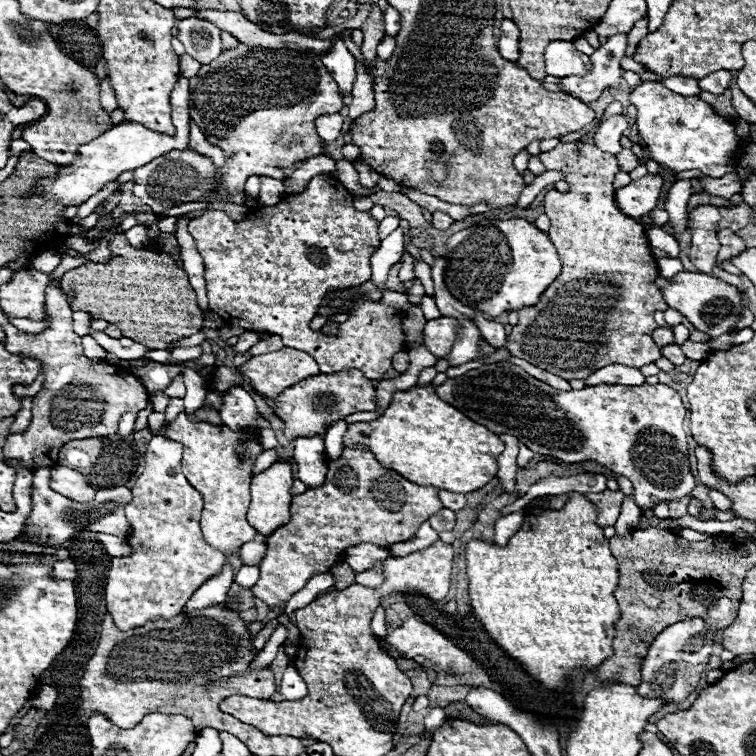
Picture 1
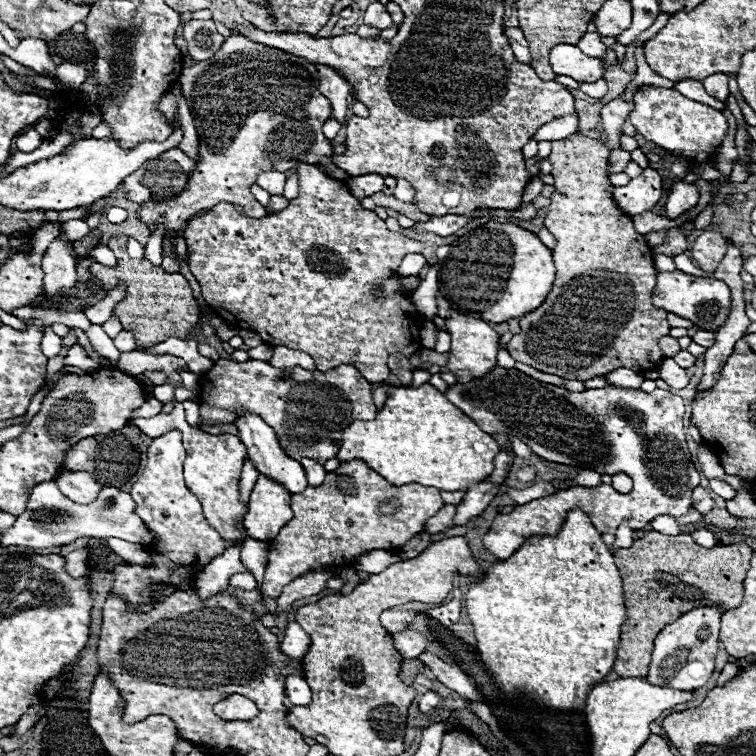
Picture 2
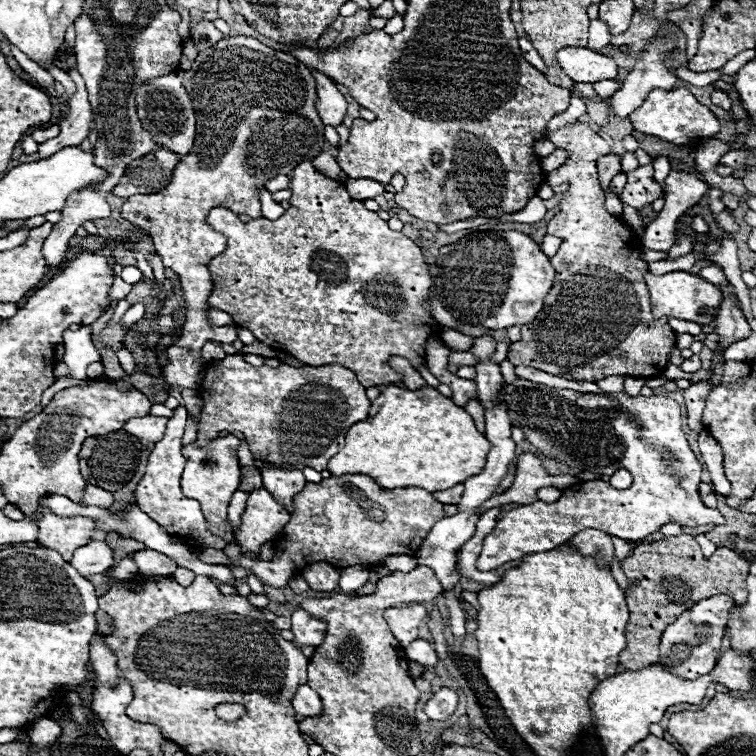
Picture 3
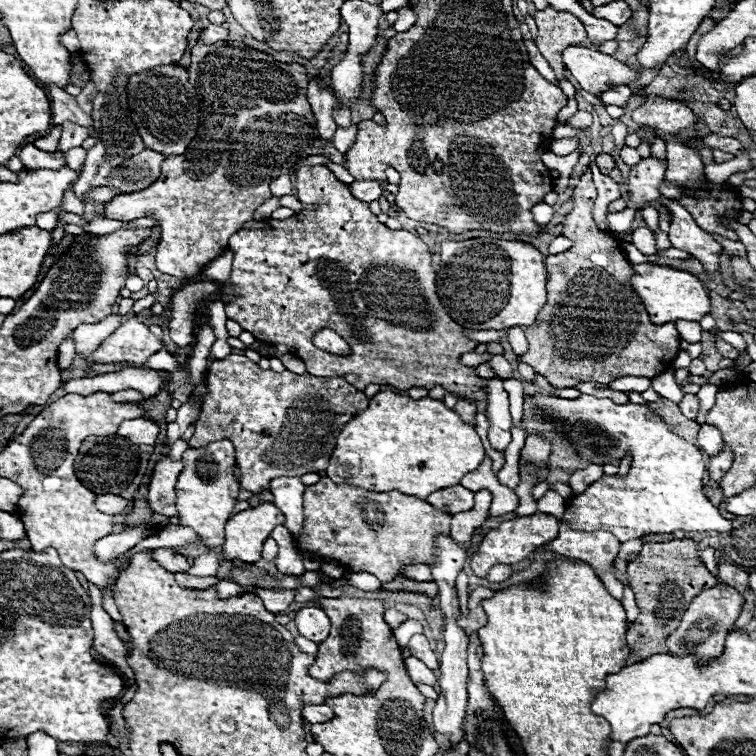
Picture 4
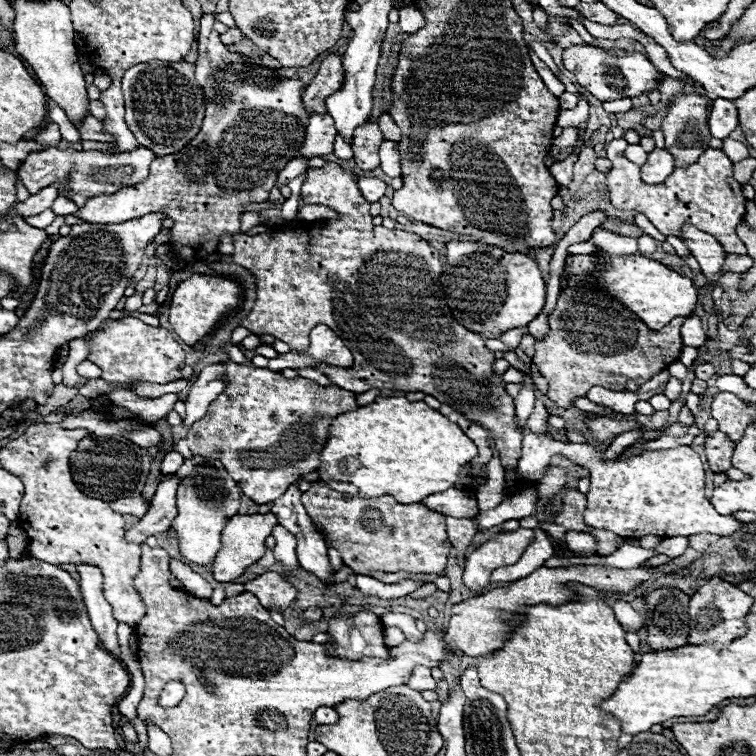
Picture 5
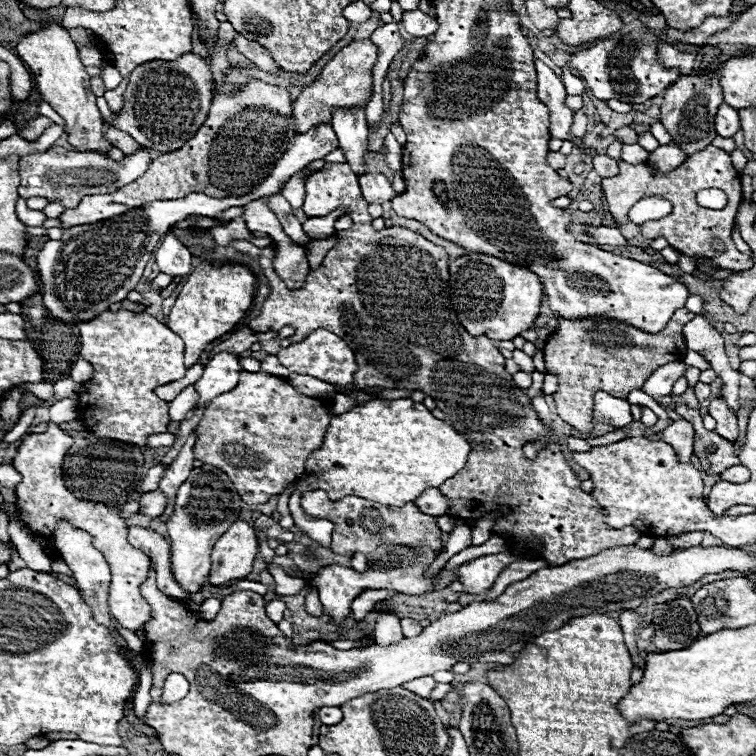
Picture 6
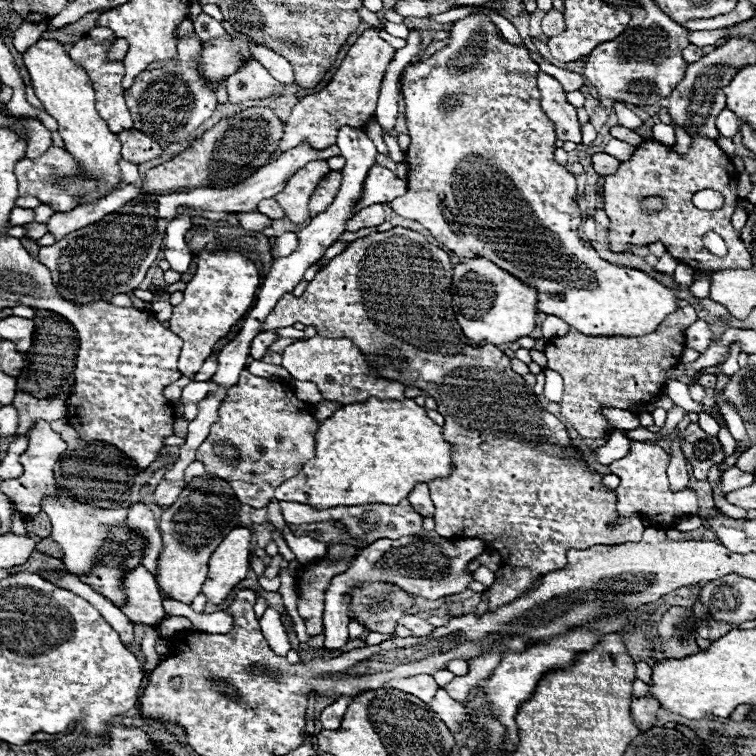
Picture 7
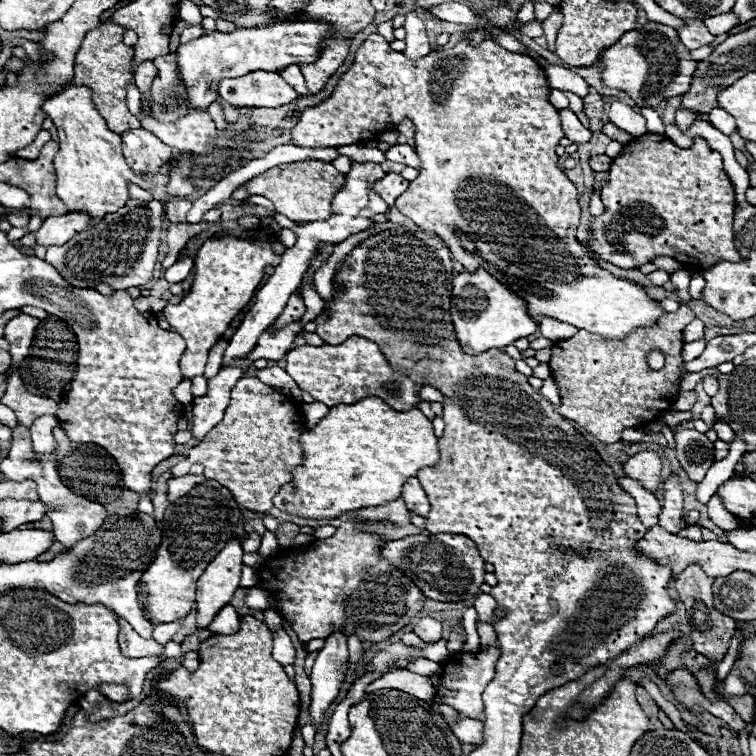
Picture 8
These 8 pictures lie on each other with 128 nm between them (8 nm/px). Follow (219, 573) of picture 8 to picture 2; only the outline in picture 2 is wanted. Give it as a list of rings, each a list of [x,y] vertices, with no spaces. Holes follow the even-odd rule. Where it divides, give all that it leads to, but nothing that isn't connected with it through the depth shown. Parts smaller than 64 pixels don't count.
[[[260,474],[250,494],[248,514],[244,516],[246,534],[268,542],[278,536],[278,530],[290,522],[290,518],[290,492],[280,482]]]

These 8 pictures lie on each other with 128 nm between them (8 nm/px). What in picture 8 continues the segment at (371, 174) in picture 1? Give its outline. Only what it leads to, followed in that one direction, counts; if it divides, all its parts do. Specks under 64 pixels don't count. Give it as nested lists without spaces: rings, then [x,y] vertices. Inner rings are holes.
[[[388,172],[384,178],[376,180],[374,182],[374,192],[388,204],[388,206],[394,206],[396,198],[406,192],[408,188],[408,180],[404,180],[400,174],[394,174],[394,172]]]

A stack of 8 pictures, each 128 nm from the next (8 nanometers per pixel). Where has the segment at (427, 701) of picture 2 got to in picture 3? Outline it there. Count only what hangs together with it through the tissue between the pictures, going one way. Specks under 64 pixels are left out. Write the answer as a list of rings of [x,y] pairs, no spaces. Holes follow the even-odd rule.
[[[442,688],[432,694],[432,698],[424,704],[424,712],[432,720],[446,720],[458,704],[458,694],[450,688]]]

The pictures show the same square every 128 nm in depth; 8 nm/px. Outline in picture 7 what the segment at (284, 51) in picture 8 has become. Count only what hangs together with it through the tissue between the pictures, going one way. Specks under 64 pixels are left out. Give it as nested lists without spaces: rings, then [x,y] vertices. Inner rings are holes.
[[[212,40],[210,44],[202,44],[200,54],[200,70],[206,78],[210,78],[210,84],[216,88],[222,78],[234,74],[244,60],[250,58],[248,40]]]

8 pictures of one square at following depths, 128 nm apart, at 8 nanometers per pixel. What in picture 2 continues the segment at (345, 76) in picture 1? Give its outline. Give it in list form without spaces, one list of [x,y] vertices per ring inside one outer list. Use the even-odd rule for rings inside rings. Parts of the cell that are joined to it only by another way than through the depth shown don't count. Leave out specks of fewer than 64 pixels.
[[[320,64],[318,72],[320,72],[320,92],[326,94],[326,98],[332,102],[332,118],[336,118],[338,122],[344,122],[350,82],[338,70],[332,70],[326,64]]]

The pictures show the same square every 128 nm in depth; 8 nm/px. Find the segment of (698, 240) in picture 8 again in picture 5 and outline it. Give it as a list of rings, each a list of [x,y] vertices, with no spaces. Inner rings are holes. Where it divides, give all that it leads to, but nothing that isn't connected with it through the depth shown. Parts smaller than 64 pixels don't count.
[[[614,138],[606,148],[606,158],[614,164],[606,182],[614,208],[646,214],[664,236],[680,236],[682,224],[688,222],[712,234],[728,254],[746,254],[746,246],[736,236],[736,226],[746,214],[746,198],[742,196],[742,184],[730,178],[730,160],[722,150],[708,148],[692,166],[676,168],[666,182],[650,186],[640,180],[640,166],[624,156],[626,146],[628,142],[624,138]]]

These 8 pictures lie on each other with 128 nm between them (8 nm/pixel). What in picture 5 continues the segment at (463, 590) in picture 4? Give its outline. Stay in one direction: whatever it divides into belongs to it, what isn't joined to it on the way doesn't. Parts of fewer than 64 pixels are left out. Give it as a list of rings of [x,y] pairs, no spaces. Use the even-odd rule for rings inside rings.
[[[446,516],[446,530],[448,530],[448,538],[456,550],[456,556],[458,556],[458,564],[460,568],[465,568],[465,558],[468,548],[470,548],[470,542],[474,538],[474,534],[478,532],[478,526],[476,526],[476,518],[452,518],[452,516]]]

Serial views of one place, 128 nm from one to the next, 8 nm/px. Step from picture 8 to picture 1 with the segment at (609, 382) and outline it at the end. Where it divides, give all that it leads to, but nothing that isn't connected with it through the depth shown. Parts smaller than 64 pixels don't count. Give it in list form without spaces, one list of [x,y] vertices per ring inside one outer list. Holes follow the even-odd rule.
[[[570,142],[558,144],[554,150],[542,152],[538,158],[546,170],[566,172],[566,182],[570,184],[570,192],[548,192],[544,198],[544,208],[552,222],[548,236],[562,260],[562,272],[540,296],[538,304],[518,310],[520,320],[508,336],[512,356],[518,356],[564,380],[582,380],[608,364],[642,368],[660,360],[662,354],[650,334],[658,326],[654,322],[654,312],[668,310],[668,306],[658,286],[654,286],[654,280],[658,278],[658,264],[650,254],[644,226],[622,214],[614,202],[612,180],[620,172],[616,156],[596,150],[594,144],[582,144],[582,148],[576,148],[574,142]]]

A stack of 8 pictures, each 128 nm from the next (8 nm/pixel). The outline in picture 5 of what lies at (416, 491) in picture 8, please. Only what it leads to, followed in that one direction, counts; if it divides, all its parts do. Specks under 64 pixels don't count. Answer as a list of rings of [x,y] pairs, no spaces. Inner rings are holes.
[[[458,488],[430,494],[422,500],[422,504],[428,506],[430,510],[436,510],[444,516],[454,516],[454,518],[474,518],[478,514],[474,492],[458,490]]]

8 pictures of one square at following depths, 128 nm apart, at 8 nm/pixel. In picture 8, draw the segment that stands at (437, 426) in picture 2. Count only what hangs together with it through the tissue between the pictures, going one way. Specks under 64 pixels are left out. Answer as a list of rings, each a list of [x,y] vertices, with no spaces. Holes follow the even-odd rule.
[[[376,396],[362,398],[354,404],[332,406],[328,416],[322,418],[316,428],[300,436],[300,444],[304,448],[304,462],[292,470],[294,482],[282,486],[280,492],[274,496],[274,506],[282,512],[316,520],[338,518],[344,512],[394,502],[400,498],[406,478],[416,476],[422,468],[434,466],[440,460],[438,438],[434,434],[432,422],[418,408],[398,412]]]

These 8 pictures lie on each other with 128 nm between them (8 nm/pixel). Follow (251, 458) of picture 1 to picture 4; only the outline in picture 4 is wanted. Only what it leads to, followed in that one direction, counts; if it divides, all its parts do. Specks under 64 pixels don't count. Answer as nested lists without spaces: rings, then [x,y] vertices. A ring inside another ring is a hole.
[[[134,418],[120,424],[118,434],[130,438],[134,444],[156,444],[160,426],[148,418]],[[218,440],[202,448],[188,448],[184,452],[184,470],[180,472],[176,484],[180,524],[194,528],[200,536],[200,544],[208,548],[218,548],[224,544],[224,526],[240,490],[234,470],[234,446],[230,440]]]

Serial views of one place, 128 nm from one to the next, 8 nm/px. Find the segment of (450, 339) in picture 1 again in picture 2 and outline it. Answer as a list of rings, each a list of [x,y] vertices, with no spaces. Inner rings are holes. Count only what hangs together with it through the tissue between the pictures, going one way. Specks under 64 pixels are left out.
[[[436,330],[436,346],[434,346],[436,352],[444,354],[450,350],[450,334],[446,330]]]

